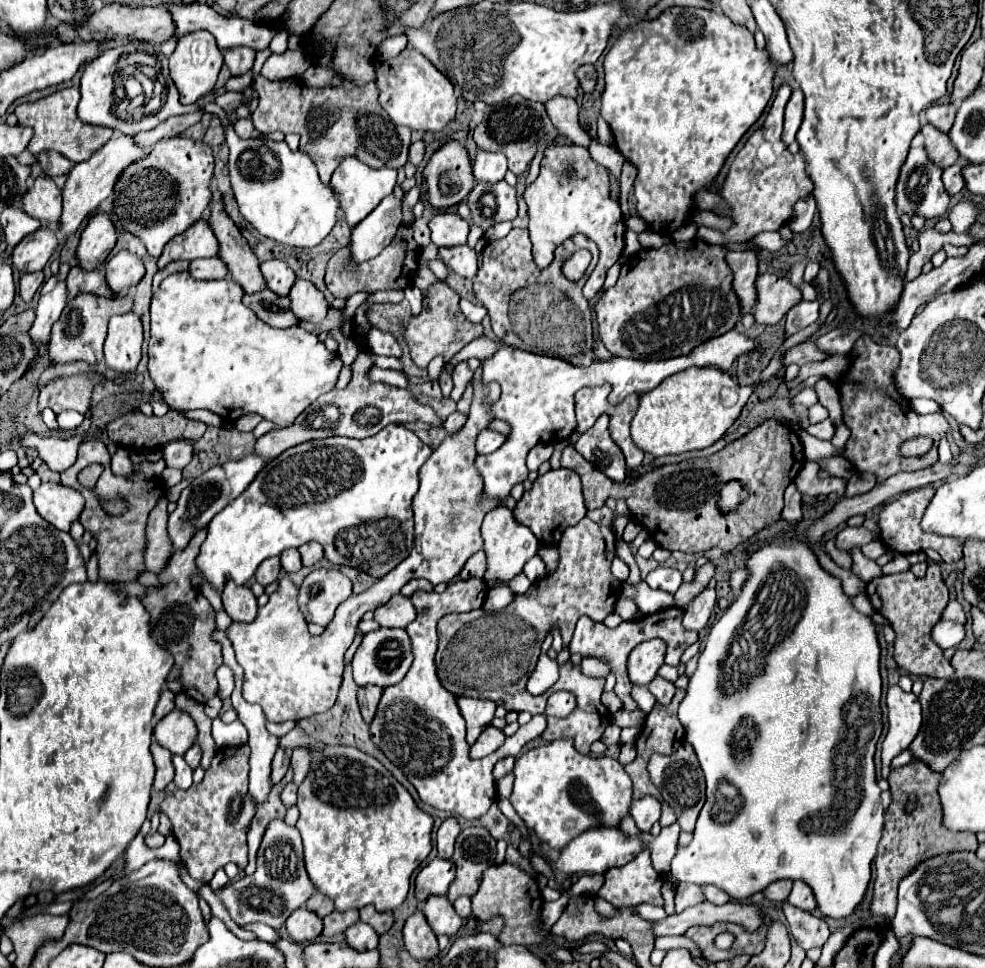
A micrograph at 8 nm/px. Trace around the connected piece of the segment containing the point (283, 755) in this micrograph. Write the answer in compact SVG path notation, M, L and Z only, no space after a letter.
M277 747L277 753L275 753L273 763L271 763L271 781L273 781L273 785L277 785L277 783L285 777L285 773L287 773L287 769L289 769L291 753L293 753L293 749Z

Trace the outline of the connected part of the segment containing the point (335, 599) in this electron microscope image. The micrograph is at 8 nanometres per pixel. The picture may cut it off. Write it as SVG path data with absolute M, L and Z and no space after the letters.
M317 569L299 589L299 607L309 623L329 625L335 609L351 595L351 581L337 569Z

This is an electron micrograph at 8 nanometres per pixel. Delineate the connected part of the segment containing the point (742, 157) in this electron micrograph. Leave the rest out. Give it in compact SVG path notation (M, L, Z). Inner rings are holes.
M781 85L773 99L773 105L765 123L747 139L747 143L743 145L743 149L737 153L735 161L729 167L729 173L719 191L719 195L729 203L729 211L713 211L713 213L729 217L733 225L721 233L709 227L699 227L697 231L699 239L711 245L727 247L735 243L737 245L749 243L757 233L763 233L763 231L779 231L779 227L783 227L789 221L793 213L793 205L801 197L813 191L813 181L805 173L805 157L801 157L799 153L797 155L789 153L787 145L781 139L783 109L789 97L791 97L791 87ZM719 237L723 243L719 243Z

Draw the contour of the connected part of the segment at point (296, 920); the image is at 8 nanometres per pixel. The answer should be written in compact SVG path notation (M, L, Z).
M297 909L287 919L287 933L295 943L315 941L323 931L323 921L307 909Z

